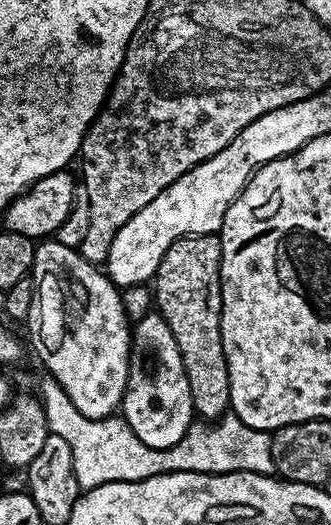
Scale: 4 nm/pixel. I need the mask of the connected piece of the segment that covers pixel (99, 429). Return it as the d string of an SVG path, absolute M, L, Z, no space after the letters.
M67 393L61 395L61 432L57 434L71 445L71 461L75 461L75 477L82 489L107 485L111 481L143 481L163 473L207 473L226 475L236 471L254 471L260 475L273 475L271 461L272 434L256 431L243 425L239 417L229 413L220 421L194 422L175 445L155 449L143 445L129 424L121 417L88 419L71 405Z

